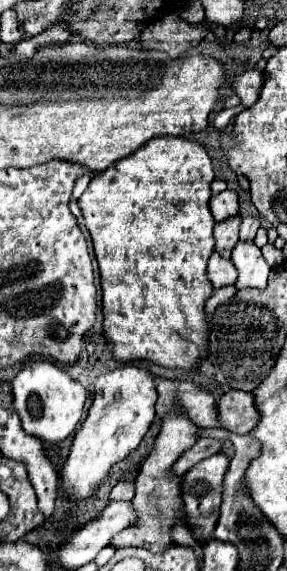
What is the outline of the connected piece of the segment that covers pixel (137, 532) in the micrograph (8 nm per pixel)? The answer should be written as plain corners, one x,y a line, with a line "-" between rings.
169,415
163,419
163,427
157,435
155,447
141,465
137,479
135,479
135,497
131,499
133,509
137,511
137,521
129,527
125,527
121,533
117,533
109,547
143,547
153,553
163,553
173,541
171,541
171,525
177,517
183,517
183,503
179,497
179,477
167,475
167,469
177,461
177,457
189,449
197,441
197,427
179,415

